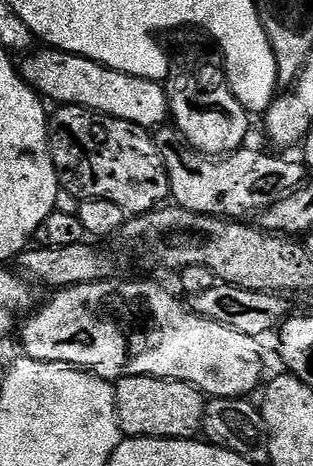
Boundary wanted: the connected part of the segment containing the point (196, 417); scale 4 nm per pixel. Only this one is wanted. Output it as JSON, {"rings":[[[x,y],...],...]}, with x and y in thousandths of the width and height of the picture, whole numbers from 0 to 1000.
{"rings":[[[422,805],[393,811],[374,824],[377,843],[377,882],[387,899],[387,910],[396,918],[399,931],[415,938],[476,938],[482,942],[604,942],[636,931],[633,923],[649,923],[652,910],[661,906],[658,878],[665,871],[665,856],[649,841],[636,839],[629,830],[617,830],[610,822],[581,822],[572,813],[502,813],[482,805]]]}

